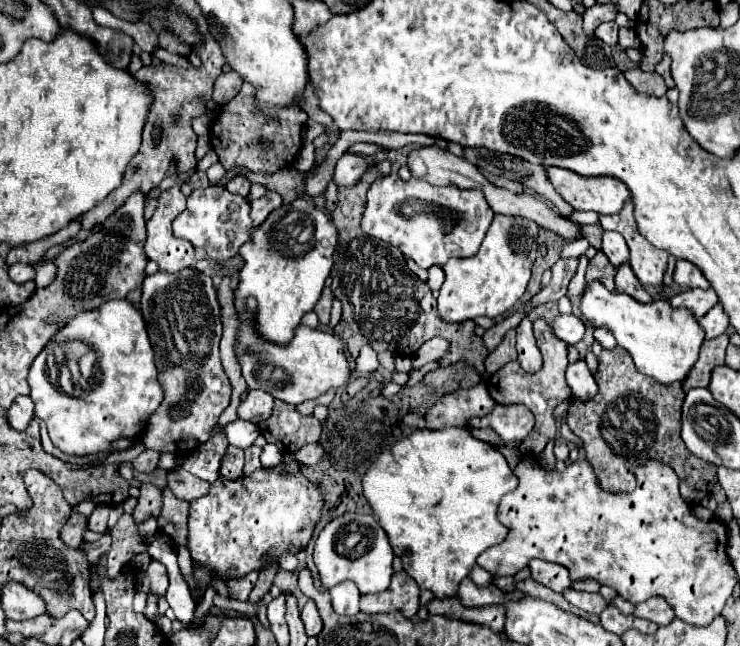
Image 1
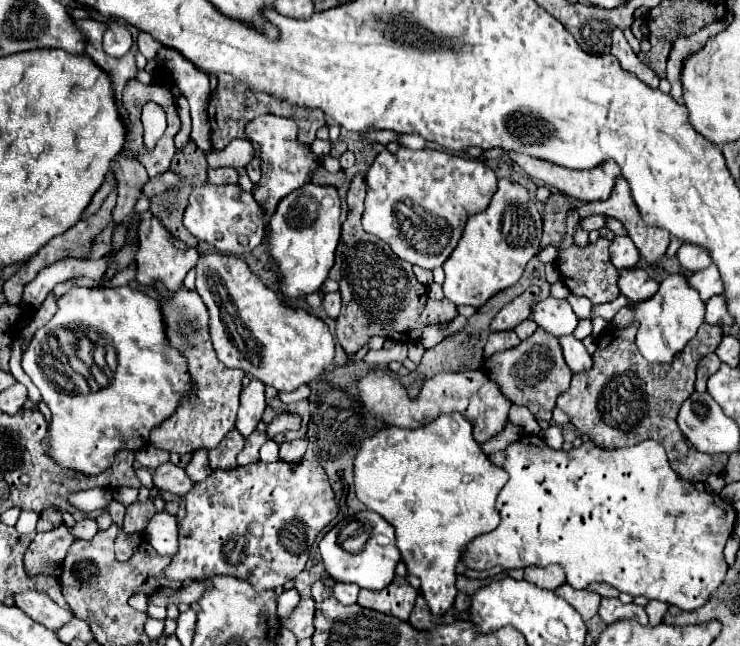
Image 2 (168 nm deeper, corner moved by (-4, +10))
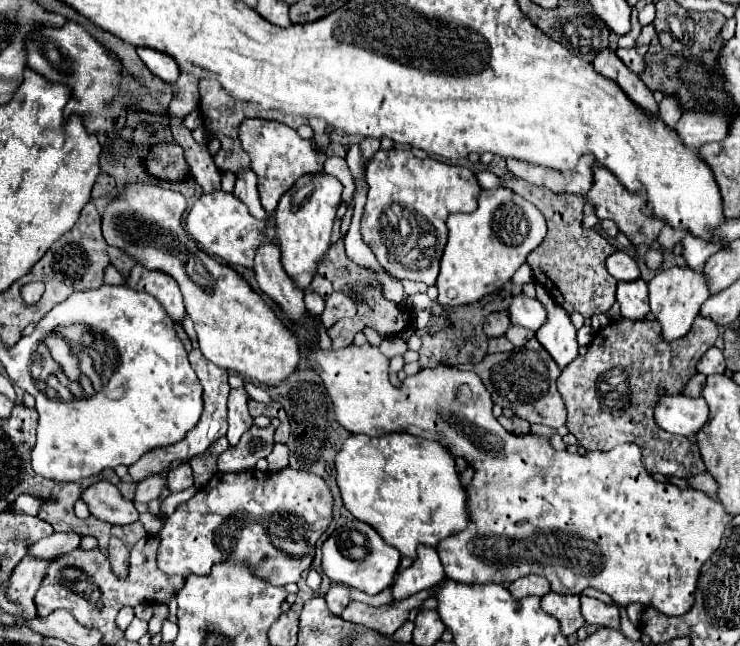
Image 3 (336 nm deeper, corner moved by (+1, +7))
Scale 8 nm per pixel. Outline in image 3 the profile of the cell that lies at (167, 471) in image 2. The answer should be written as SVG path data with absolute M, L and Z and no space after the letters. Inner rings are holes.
M157 473L157 475L151 475L143 481L137 483L137 495L135 495L135 501L141 501L141 503L149 503L153 499L157 499L161 495L161 491L167 487L167 479Z

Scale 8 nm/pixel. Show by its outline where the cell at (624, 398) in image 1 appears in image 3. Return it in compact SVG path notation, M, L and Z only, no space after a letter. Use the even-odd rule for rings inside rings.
M621 317L621 319L613 321L613 323L609 323L605 329L597 331L595 337L593 337L593 341L589 343L587 355L585 355L585 357L577 357L571 365L567 365L567 367L563 369L561 377L557 379L557 389L559 389L559 393L561 393L563 401L565 401L565 407L567 407L567 427L569 427L569 431L577 437L579 445L583 445L587 451L595 451L595 449L597 449L597 451L611 451L611 449L613 449L615 445L619 445L619 443L633 441L633 443L637 443L637 445L643 449L643 455L645 455L645 461L643 461L643 463L645 463L645 467L647 467L651 473L675 475L675 477L683 477L683 479L695 477L697 473L703 473L703 471L705 471L705 463L703 463L703 459L701 459L701 453L699 453L697 443L693 443L691 439L679 439L677 435L671 435L671 433L663 431L663 429L655 423L653 411L655 411L655 405L657 405L657 401L659 401L661 395L679 395L679 393L683 393L683 389L685 389L685 385L689 383L689 379L697 373L697 363L699 363L699 359L705 355L705 351L707 351L709 347L715 345L717 333L719 333L719 331L717 331L717 325L711 323L711 319L703 319L703 317L697 317L695 323L693 323L693 327L691 327L691 331L689 331L683 339L677 339L675 343L663 343L663 339L659 339L659 323L655 323L655 321L631 321L631 319L623 319L623 317Z

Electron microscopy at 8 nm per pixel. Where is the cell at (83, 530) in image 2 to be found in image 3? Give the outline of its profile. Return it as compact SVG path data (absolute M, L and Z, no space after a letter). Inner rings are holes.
M53 533L51 537L45 537L29 547L29 553L43 559L55 559L59 555L71 553L79 547L79 535L77 533Z

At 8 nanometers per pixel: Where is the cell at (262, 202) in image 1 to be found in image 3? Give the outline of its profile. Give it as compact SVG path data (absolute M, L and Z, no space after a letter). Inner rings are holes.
M245 119L239 127L239 141L251 157L251 171L257 175L259 197L261 197L261 203L269 215L273 215L281 195L285 191L289 191L299 177L323 171L325 155L315 153L311 141L301 139L295 129L291 129L279 121Z

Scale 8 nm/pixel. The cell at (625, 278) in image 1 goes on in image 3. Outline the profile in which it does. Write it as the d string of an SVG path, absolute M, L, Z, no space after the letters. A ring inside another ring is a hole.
M643 279L619 281L617 303L625 319L643 319L649 313L649 289Z

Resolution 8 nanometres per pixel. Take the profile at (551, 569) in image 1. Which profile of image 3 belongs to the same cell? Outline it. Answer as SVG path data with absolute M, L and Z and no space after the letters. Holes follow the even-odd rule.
M527 575L527 577L513 581L509 585L509 591L517 599L527 597L527 595L539 595L541 597L541 595L547 595L551 591L551 583L541 575Z

